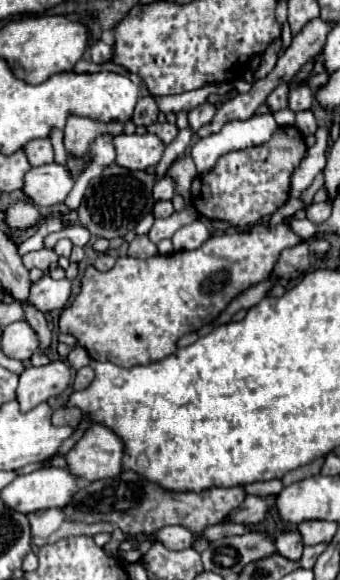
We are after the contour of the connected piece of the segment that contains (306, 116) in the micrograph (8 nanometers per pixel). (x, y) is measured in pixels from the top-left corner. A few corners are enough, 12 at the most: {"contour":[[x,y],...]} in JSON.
{"contour":[[299,111],[295,127],[307,137],[317,131],[311,111]]}

